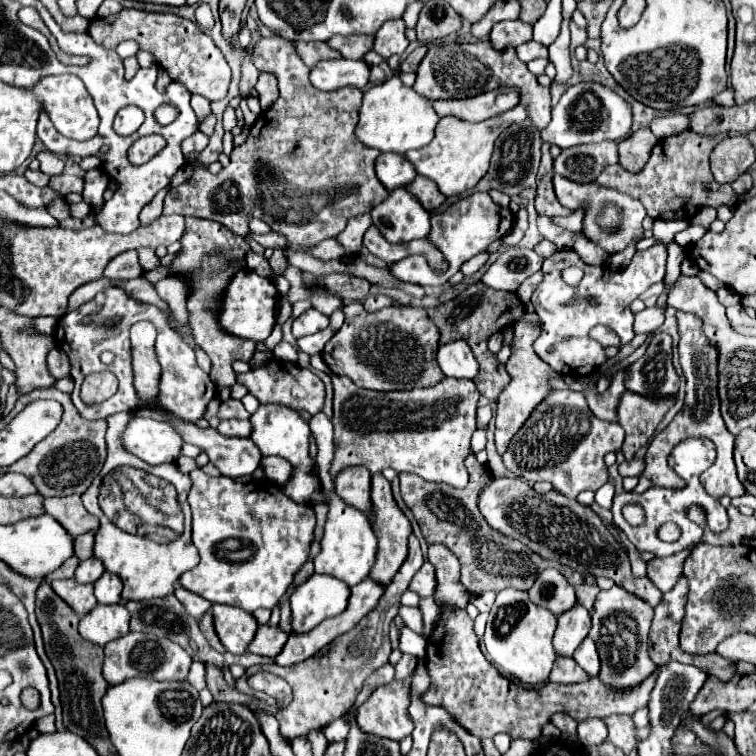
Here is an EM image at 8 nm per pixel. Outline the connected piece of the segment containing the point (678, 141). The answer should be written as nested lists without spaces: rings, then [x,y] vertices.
[[[692,130],[668,136],[654,146],[652,156],[642,172],[630,174],[620,164],[606,166],[602,170],[602,174],[598,176],[598,184],[606,184],[606,188],[614,188],[618,192],[624,192],[624,194],[638,198],[644,204],[644,208],[648,210],[648,216],[654,220],[656,218],[690,220],[706,204],[710,204],[710,206],[720,206],[720,204],[734,206],[738,196],[732,190],[732,186],[726,184],[726,188],[722,188],[722,184],[714,184],[714,178],[710,176],[710,152],[726,136],[728,134],[702,136],[702,134],[696,134]]]

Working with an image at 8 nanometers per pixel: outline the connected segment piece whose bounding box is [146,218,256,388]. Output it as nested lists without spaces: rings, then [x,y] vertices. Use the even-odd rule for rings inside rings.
[[[186,218],[186,230],[180,240],[182,248],[178,250],[174,262],[168,268],[158,268],[154,272],[148,272],[148,280],[162,280],[166,276],[182,276],[188,280],[190,292],[188,292],[188,324],[192,330],[192,336],[196,344],[210,356],[212,360],[212,372],[210,378],[214,380],[216,386],[234,386],[236,384],[236,374],[232,370],[232,362],[244,360],[250,362],[254,356],[256,342],[238,338],[234,334],[228,334],[226,330],[220,328],[218,324],[218,314],[222,308],[222,296],[226,292],[228,282],[234,278],[234,274],[240,270],[236,262],[244,260],[250,244],[244,236],[238,236],[230,232],[230,228],[214,222],[214,220],[198,220],[198,218]]]

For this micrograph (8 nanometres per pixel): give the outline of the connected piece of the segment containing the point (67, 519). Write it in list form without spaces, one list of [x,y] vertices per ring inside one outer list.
[[[64,496],[64,498],[46,498],[44,508],[50,516],[54,516],[69,534],[79,536],[98,528],[98,518],[92,516],[80,496]]]

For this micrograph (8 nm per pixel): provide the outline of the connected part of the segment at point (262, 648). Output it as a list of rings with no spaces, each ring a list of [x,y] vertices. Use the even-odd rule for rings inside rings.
[[[260,626],[254,640],[248,644],[246,652],[274,658],[274,656],[278,656],[278,652],[282,652],[286,640],[288,640],[288,634],[282,632],[278,626],[274,626],[274,628],[272,626]]]

